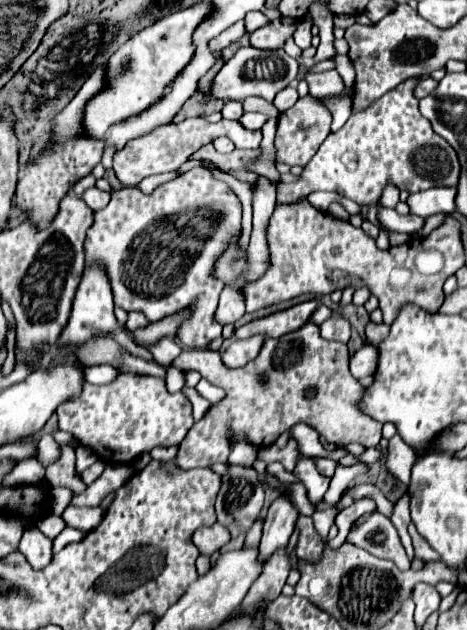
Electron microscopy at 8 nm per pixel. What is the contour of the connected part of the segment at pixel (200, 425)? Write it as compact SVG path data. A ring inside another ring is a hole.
M311 322L281 338L265 338L259 356L247 366L235 370L227 368L221 362L219 352L185 348L175 358L175 366L180 370L197 370L213 386L223 388L226 396L223 402L211 406L203 420L193 424L193 428L179 446L175 464L183 470L189 470L199 466L211 466L217 462L227 462L229 428L245 432L257 446L269 446L285 430L299 422L315 428L319 436L327 442L357 442L365 448L375 448L381 440L383 424L371 420L369 416L357 410L355 402L361 400L365 388L351 376L347 362L347 346L341 342L321 338L319 328ZM261 374L267 374L267 384L259 382ZM309 386L319 386L319 394L307 398L305 392Z

